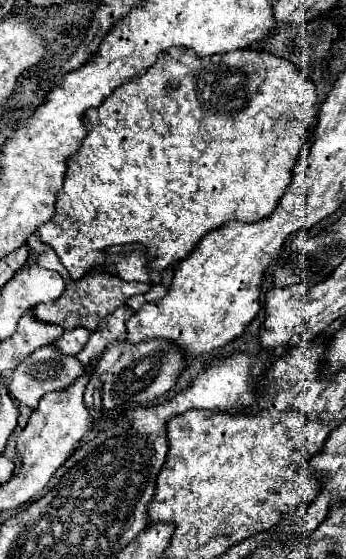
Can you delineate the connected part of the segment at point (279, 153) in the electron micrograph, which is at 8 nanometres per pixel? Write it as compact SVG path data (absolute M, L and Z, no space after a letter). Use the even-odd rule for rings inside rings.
M169 48L143 76L131 78L99 108L85 114L87 136L69 160L55 216L39 226L39 240L55 250L73 280L104 270L125 282L159 284L161 272L187 258L205 234L231 220L253 224L277 208L301 148L313 140L315 104L313 82L305 80L291 62L273 54L241 48L197 58L191 50ZM119 244L143 244L145 252L123 253L115 261L105 251Z

